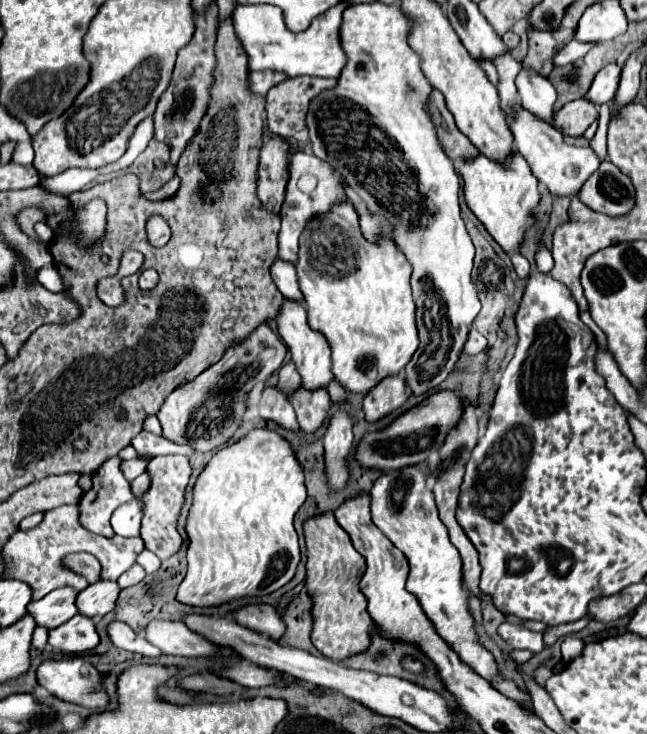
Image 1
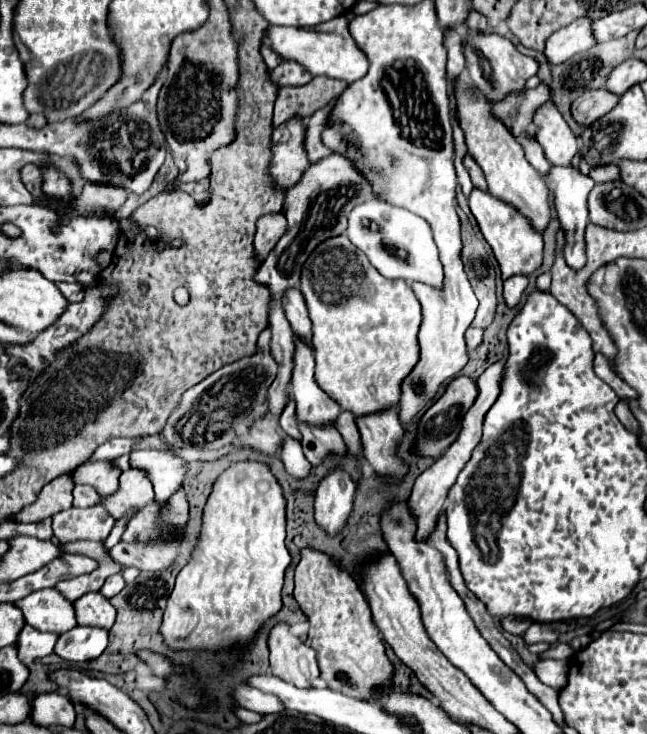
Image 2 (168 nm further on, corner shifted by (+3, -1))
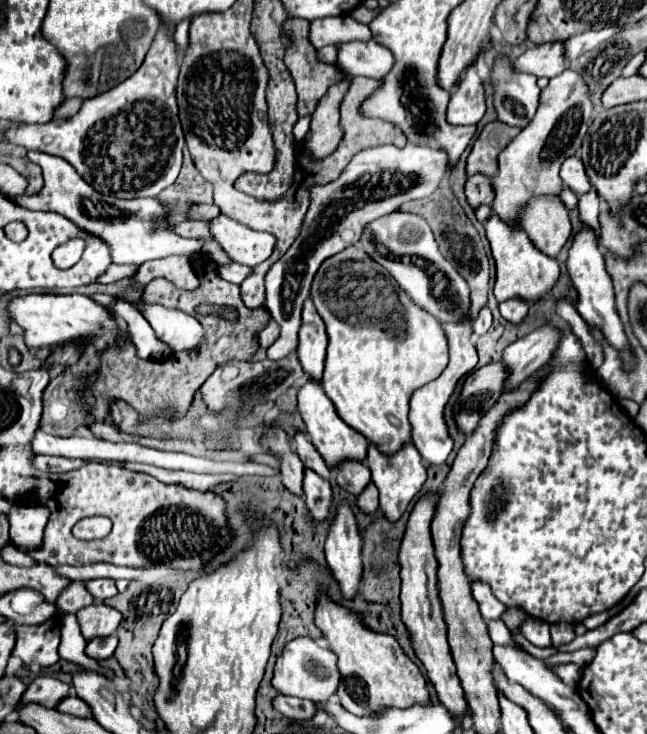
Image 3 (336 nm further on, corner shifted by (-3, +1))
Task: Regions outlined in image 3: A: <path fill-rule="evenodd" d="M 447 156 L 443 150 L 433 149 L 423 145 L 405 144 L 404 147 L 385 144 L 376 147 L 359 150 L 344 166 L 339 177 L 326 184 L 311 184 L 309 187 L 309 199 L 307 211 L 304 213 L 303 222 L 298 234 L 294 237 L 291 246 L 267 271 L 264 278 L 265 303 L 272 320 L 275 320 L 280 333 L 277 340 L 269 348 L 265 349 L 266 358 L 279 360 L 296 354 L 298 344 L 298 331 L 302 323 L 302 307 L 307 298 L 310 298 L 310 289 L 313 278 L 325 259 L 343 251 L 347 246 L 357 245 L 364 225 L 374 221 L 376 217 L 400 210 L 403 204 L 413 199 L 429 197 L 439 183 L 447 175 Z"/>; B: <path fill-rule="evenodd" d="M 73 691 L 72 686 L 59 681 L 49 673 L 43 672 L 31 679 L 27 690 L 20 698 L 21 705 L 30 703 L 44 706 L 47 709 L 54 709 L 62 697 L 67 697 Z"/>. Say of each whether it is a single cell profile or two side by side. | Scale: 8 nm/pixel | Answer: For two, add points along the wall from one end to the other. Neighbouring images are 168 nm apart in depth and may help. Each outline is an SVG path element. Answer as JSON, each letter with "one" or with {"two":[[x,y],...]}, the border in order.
{"A":"one","B":"one"}

